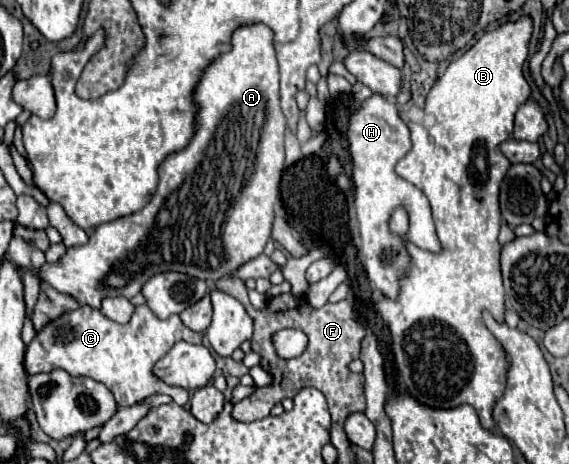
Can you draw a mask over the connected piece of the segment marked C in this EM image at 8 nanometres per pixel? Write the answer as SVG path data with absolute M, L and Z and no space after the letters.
M80 306L48 322L34 336L26 350L26 372L38 374L64 368L70 376L90 376L112 390L118 406L132 406L150 394L168 394L176 404L184 406L188 402L188 390L164 384L152 374L156 360L160 360L180 340L194 344L202 342L202 336L186 328L180 316L158 320L148 306L136 306L134 318L130 318L128 324L118 324L92 306Z

